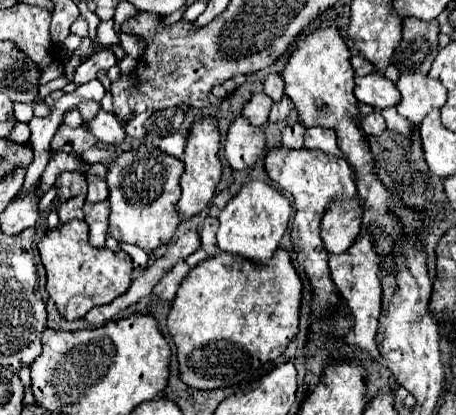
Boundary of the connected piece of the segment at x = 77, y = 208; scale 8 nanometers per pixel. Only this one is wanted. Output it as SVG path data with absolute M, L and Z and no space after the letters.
M80 195L76 199L70 199L68 203L60 205L58 207L58 217L60 217L60 223L70 223L72 219L84 219L84 203L86 203L86 197Z

